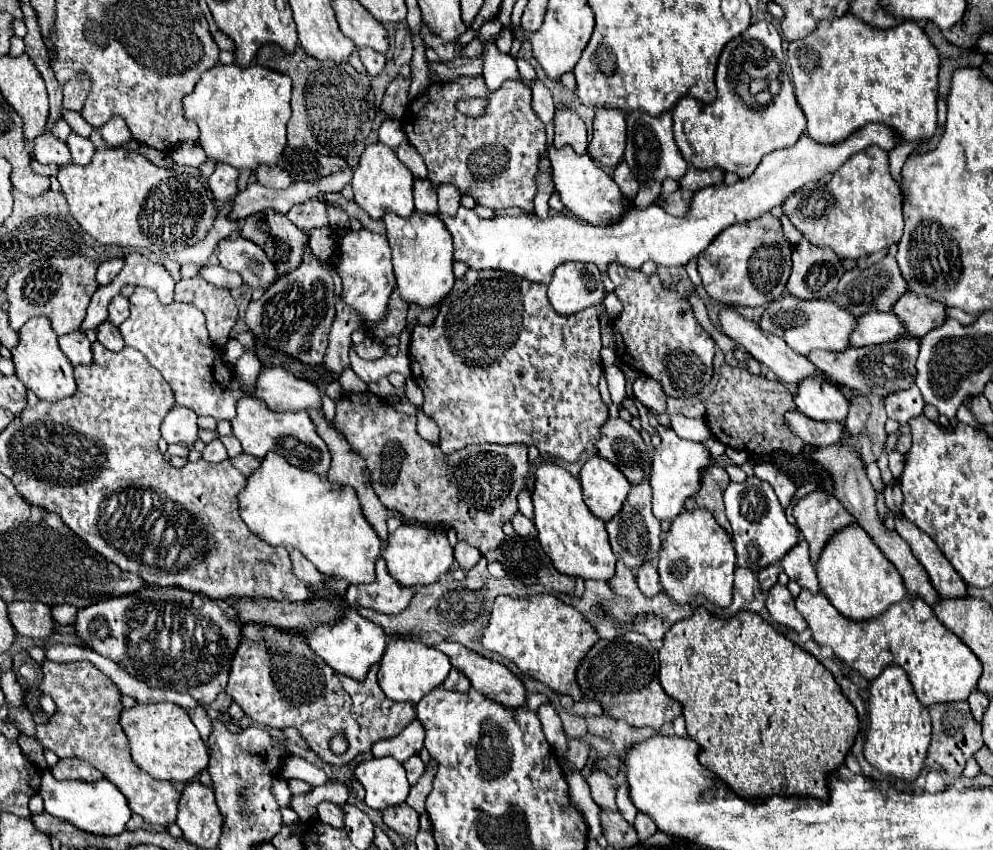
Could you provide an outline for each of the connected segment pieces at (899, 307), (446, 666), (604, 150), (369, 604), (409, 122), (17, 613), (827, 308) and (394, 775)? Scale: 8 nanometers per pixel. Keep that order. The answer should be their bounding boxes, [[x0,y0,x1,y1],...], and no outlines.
[[892,292,946,338],[378,636,452,706],[588,108,626,170],[348,556,412,614],[404,76,546,214],[8,602,54,638],[758,296,856,356],[354,756,410,810]]

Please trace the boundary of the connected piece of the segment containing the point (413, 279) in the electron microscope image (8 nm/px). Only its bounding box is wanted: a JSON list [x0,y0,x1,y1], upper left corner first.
[384,212,456,310]

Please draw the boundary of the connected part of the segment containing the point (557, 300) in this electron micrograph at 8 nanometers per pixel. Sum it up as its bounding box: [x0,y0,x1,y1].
[548,262,604,314]

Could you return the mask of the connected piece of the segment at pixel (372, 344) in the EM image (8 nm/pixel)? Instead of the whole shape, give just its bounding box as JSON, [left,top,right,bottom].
[352,338,384,360]

